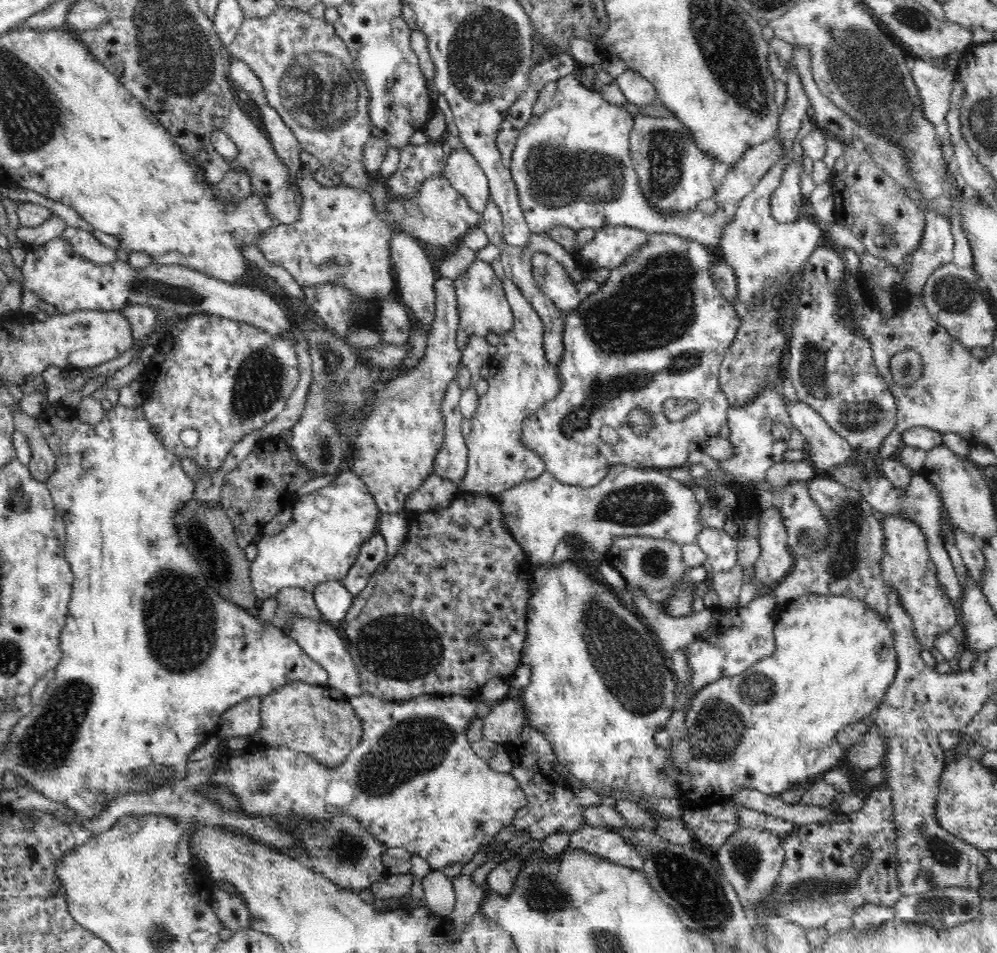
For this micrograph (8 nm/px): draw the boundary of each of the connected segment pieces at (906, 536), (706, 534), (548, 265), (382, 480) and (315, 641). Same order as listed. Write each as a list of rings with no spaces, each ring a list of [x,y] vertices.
[[[880,514],[884,531],[884,554],[882,554],[882,577],[886,589],[892,588],[898,593],[903,608],[912,618],[914,632],[923,649],[934,647],[936,636],[949,632],[960,622],[960,611],[950,598],[944,594],[944,588],[936,576],[936,565],[931,561],[925,534],[920,527],[907,518],[893,514]]]
[[[703,528],[696,542],[706,553],[707,562],[714,572],[728,572],[737,565],[738,541],[723,528]]]
[[[542,252],[534,253],[531,261],[538,288],[552,299],[558,310],[573,311],[581,301],[579,290],[560,261]]]
[[[451,278],[436,279],[434,293],[436,293],[436,312],[434,312],[432,328],[428,333],[425,355],[413,370],[390,380],[384,389],[376,392],[368,418],[364,418],[358,424],[360,429],[352,444],[355,448],[352,455],[352,471],[365,482],[375,498],[380,513],[396,514],[404,509],[406,498],[414,490],[418,490],[428,476],[434,474],[434,458],[444,440],[444,415],[440,414],[440,410],[442,410],[442,398],[450,384],[457,379],[458,365],[461,364],[461,352],[456,345],[460,315],[458,315],[456,287]]]
[[[297,617],[288,625],[282,625],[284,634],[292,637],[305,654],[312,658],[312,661],[320,663],[328,672],[328,684],[326,686],[339,690],[347,698],[364,694],[362,689],[362,677],[360,671],[356,669],[352,656],[348,653],[346,644],[338,636],[338,632],[331,626],[327,626],[324,621],[316,621],[310,618]]]

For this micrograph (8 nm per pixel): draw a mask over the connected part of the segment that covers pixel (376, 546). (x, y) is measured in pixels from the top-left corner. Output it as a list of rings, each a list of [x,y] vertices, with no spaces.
[[[377,533],[360,548],[356,562],[353,562],[348,574],[341,581],[343,586],[353,596],[362,593],[373,582],[374,571],[386,558],[386,554],[386,541]]]

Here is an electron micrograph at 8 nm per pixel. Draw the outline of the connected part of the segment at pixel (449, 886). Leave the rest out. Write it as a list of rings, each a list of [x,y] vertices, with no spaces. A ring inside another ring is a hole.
[[[430,868],[422,880],[422,887],[424,887],[426,904],[432,915],[448,917],[455,907],[455,890],[452,879],[441,870]]]

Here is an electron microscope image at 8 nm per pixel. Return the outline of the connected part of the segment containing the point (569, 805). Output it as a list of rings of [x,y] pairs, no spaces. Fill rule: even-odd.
[[[525,723],[520,733],[520,744],[512,744],[509,749],[513,763],[511,775],[517,780],[529,800],[528,804],[517,810],[511,822],[517,830],[514,837],[522,830],[530,832],[530,840],[544,840],[546,836],[558,830],[564,830],[571,837],[578,828],[586,826],[586,817],[582,810],[594,804],[602,804],[602,799],[593,790],[586,786],[575,786],[568,778],[554,771],[557,758],[552,743],[544,736],[543,731],[531,728]]]

